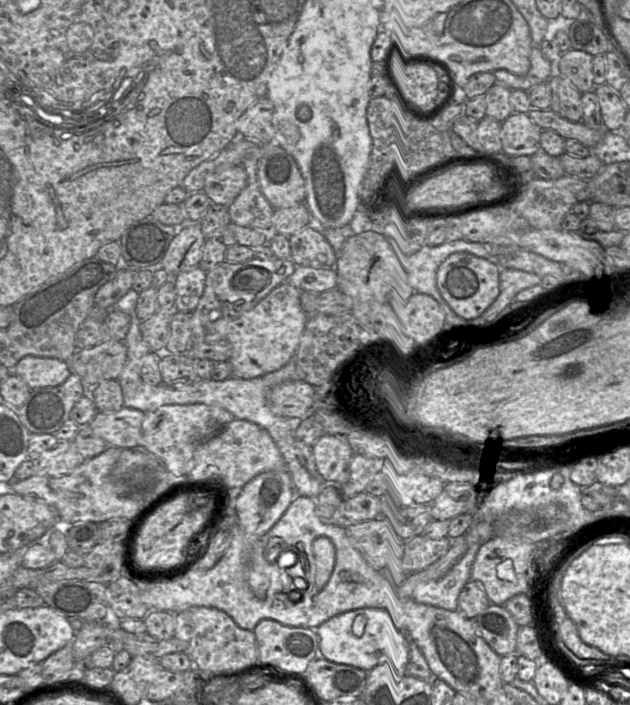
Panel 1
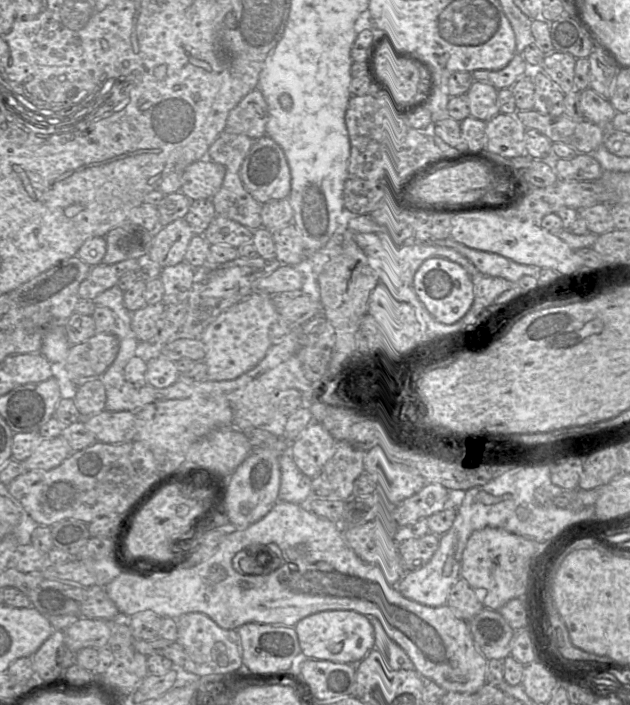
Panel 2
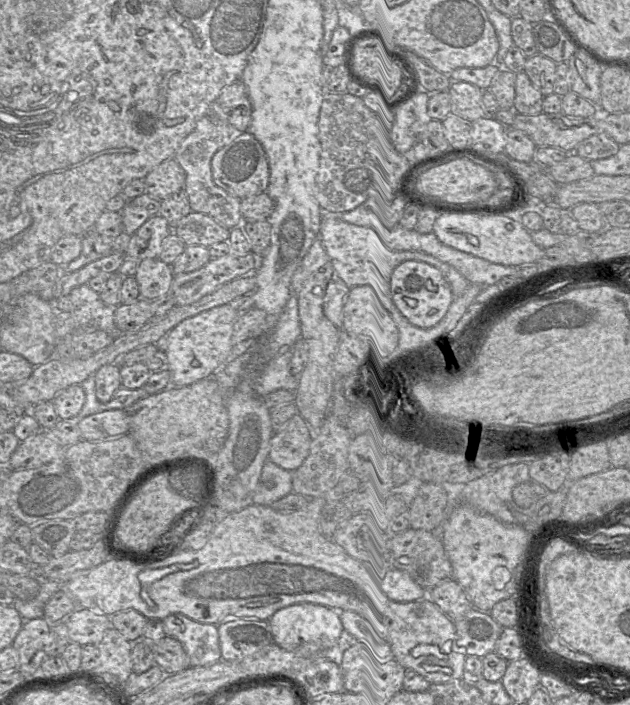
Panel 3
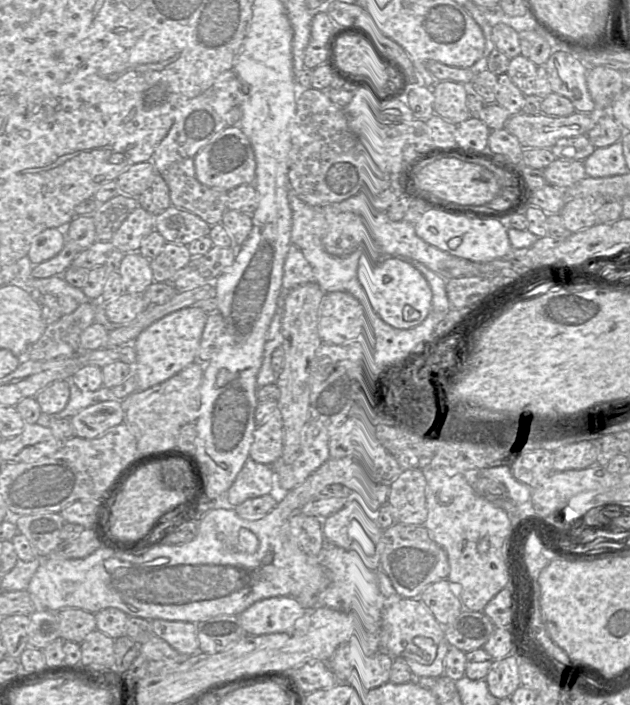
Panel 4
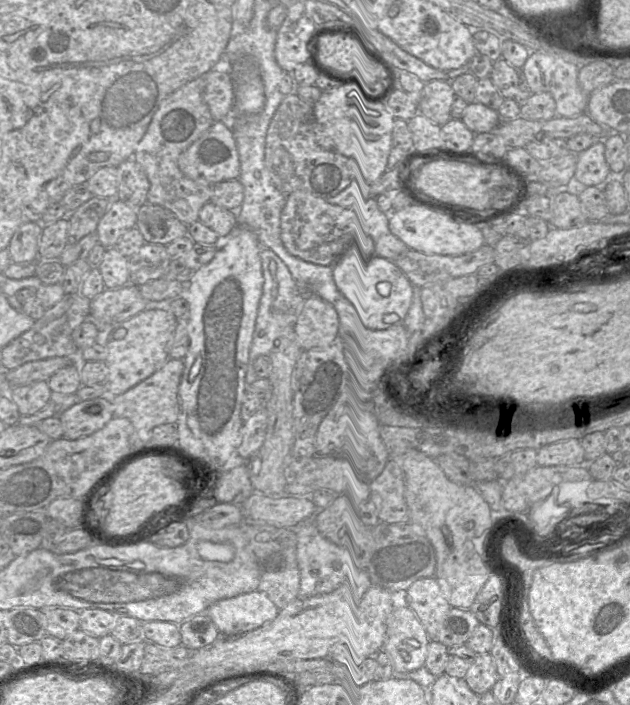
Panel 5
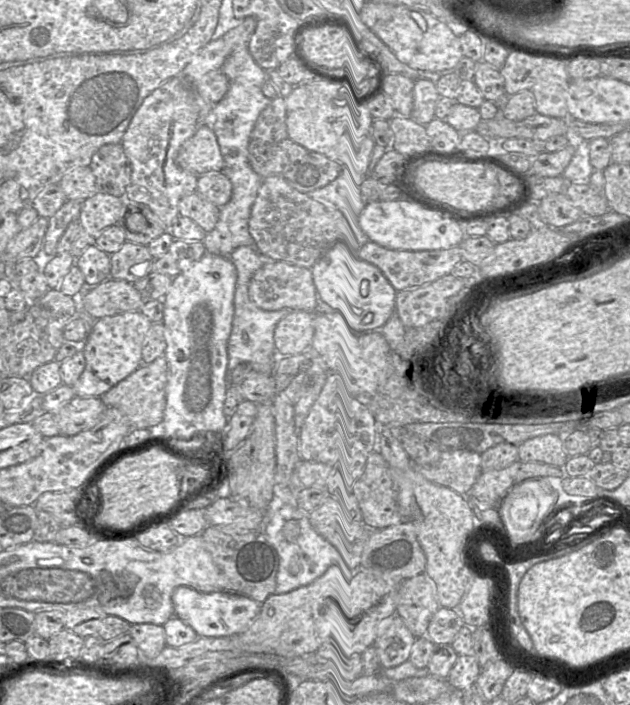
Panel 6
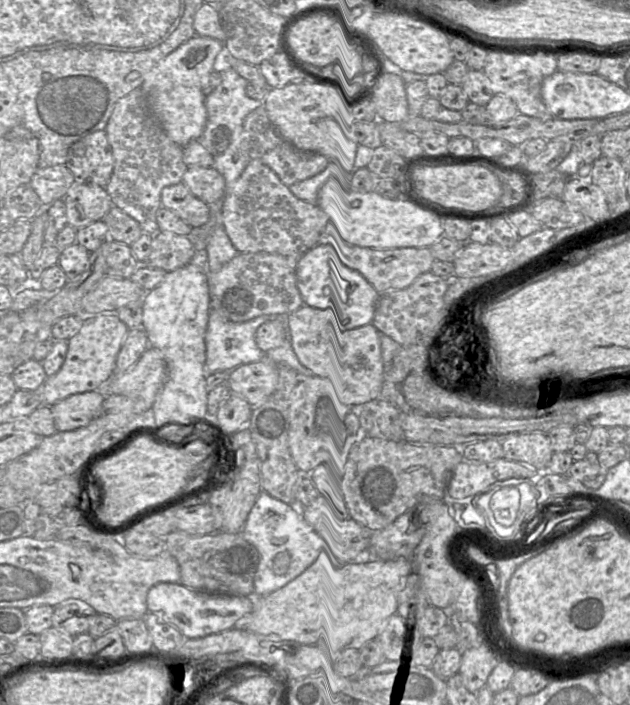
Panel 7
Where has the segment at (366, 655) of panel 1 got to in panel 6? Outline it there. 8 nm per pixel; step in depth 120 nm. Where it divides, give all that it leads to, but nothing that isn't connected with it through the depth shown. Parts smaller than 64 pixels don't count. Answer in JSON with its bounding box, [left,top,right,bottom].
[172,586,261,637]

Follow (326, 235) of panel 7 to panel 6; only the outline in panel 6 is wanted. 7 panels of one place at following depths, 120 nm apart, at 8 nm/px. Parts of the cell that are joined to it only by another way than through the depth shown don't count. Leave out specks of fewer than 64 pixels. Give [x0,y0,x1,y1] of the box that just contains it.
[356,241,463,292]

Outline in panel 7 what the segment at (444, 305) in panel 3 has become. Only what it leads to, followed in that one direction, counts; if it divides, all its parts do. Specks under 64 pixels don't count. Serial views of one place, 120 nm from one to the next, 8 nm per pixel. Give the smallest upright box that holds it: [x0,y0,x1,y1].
[296,244,380,330]

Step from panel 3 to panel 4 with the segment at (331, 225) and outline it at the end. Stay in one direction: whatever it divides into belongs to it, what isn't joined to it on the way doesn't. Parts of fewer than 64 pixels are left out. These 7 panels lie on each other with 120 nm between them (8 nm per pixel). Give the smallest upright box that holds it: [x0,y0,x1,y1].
[289,191,382,307]

